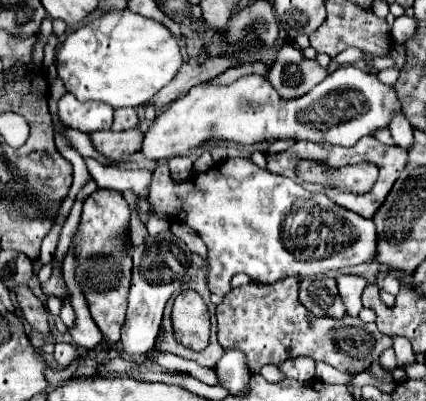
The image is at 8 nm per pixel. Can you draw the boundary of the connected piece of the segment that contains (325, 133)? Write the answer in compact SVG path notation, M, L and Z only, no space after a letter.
M344 65L336 69L330 77L320 81L312 91L302 95L300 99L286 101L278 95L278 91L270 85L268 79L260 75L246 75L236 79L230 85L214 85L204 83L190 89L188 95L174 101L166 111L162 111L150 131L144 137L142 155L154 161L172 159L186 155L190 149L200 147L206 141L232 141L240 145L254 145L254 143L272 143L272 141L312 141L312 143L326 143L326 145L340 145L352 147L362 137L374 137L378 129L386 129L392 121L394 113L402 113L402 103L396 95L392 85L384 85L376 75L366 73L358 67Z

